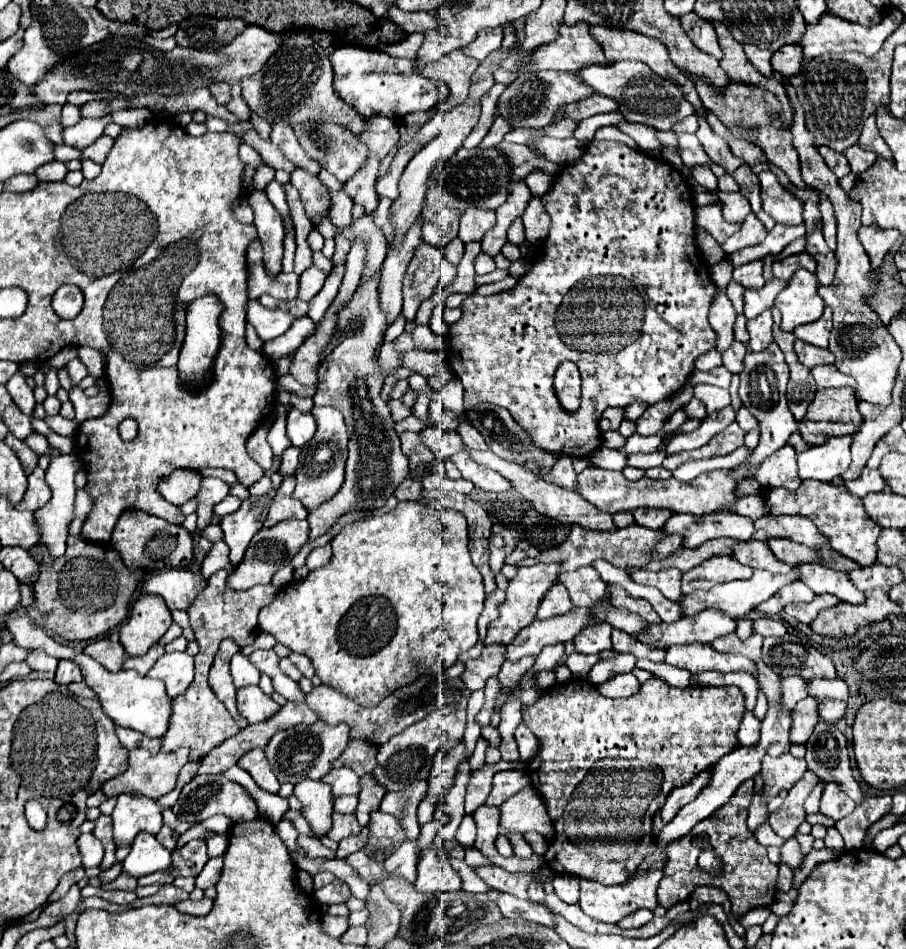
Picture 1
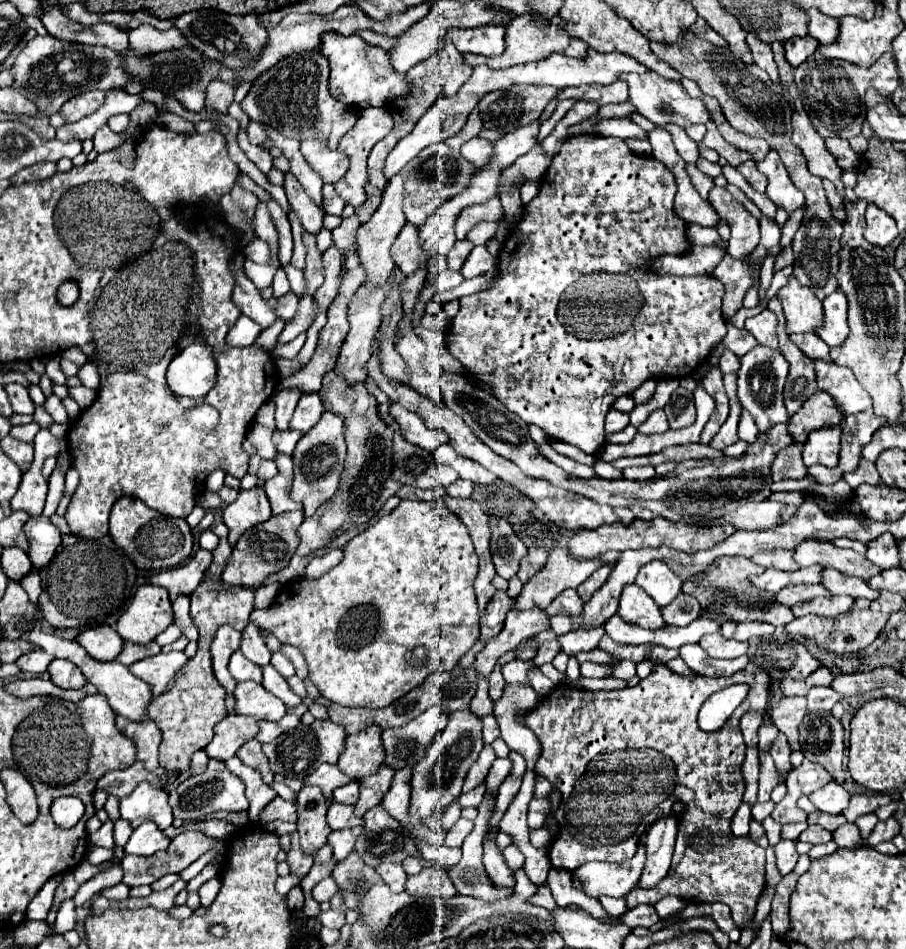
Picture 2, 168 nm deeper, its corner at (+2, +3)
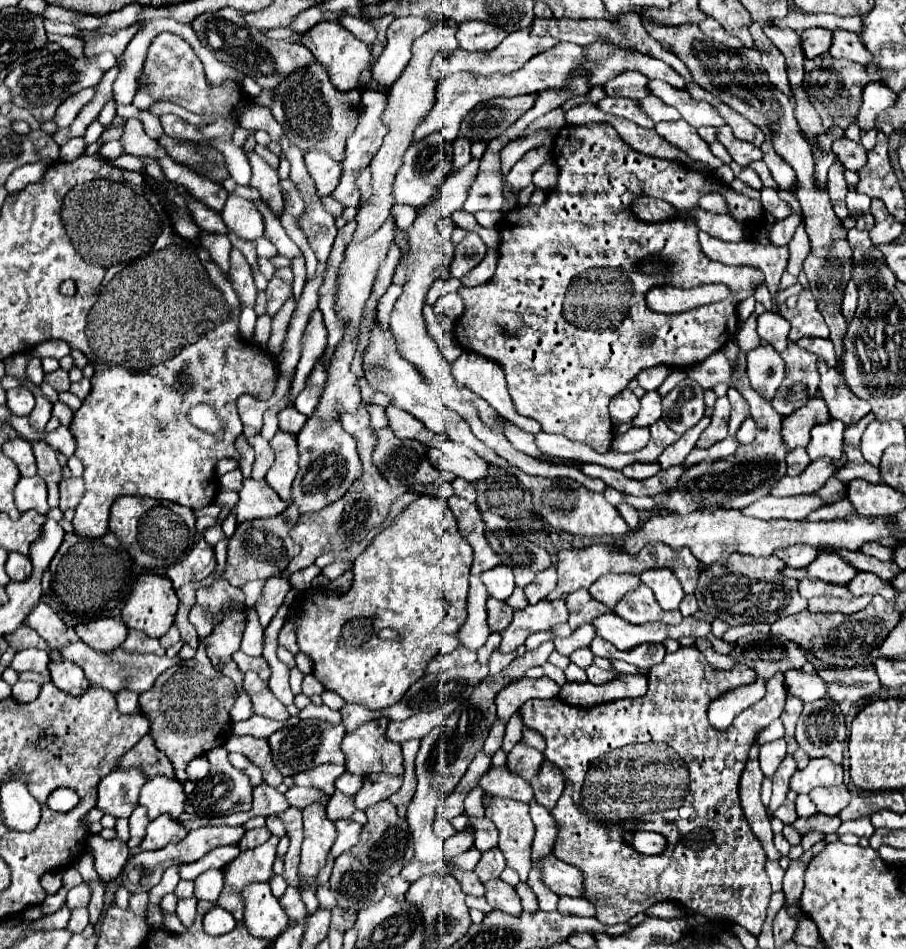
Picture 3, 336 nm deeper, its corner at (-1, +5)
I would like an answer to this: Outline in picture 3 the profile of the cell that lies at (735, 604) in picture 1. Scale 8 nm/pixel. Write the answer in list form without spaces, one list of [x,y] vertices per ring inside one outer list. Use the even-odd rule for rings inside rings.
[[[819,554],[807,568],[783,568],[781,570],[783,576],[787,578],[795,578],[795,580],[803,580],[803,578],[817,578],[829,584],[847,584],[857,570],[853,566],[849,566],[847,562],[843,562],[837,554]]]

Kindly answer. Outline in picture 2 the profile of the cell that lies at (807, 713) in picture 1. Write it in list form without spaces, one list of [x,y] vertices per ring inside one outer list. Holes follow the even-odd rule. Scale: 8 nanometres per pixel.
[[[792,696],[792,698],[782,698],[776,706],[776,710],[772,710],[772,722],[776,724],[776,728],[786,734],[788,744],[792,750],[800,750],[800,742],[798,742],[798,726],[802,722],[806,714],[806,706],[804,706],[804,696]]]

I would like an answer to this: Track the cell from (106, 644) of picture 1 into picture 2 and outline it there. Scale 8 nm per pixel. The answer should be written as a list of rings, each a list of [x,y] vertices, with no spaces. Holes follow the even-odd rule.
[[[110,626],[88,628],[88,630],[80,632],[76,640],[88,650],[88,654],[92,654],[92,658],[102,660],[102,662],[118,658],[120,650],[124,646],[124,640],[120,638],[120,634],[116,630],[112,630]]]

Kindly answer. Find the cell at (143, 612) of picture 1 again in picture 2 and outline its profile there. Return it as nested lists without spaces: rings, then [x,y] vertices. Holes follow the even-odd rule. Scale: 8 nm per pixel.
[[[144,584],[136,590],[132,604],[118,620],[118,634],[126,642],[148,644],[174,620],[168,590]]]

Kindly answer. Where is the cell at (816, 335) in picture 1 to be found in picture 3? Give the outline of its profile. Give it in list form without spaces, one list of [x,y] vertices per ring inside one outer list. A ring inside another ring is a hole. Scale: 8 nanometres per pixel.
[[[851,280],[851,282],[847,284],[847,288],[845,288],[845,296],[843,296],[843,304],[841,304],[841,308],[843,308],[843,316],[845,316],[845,320],[851,322],[853,314],[855,314],[855,308],[857,308],[857,286],[853,284],[853,280]]]

